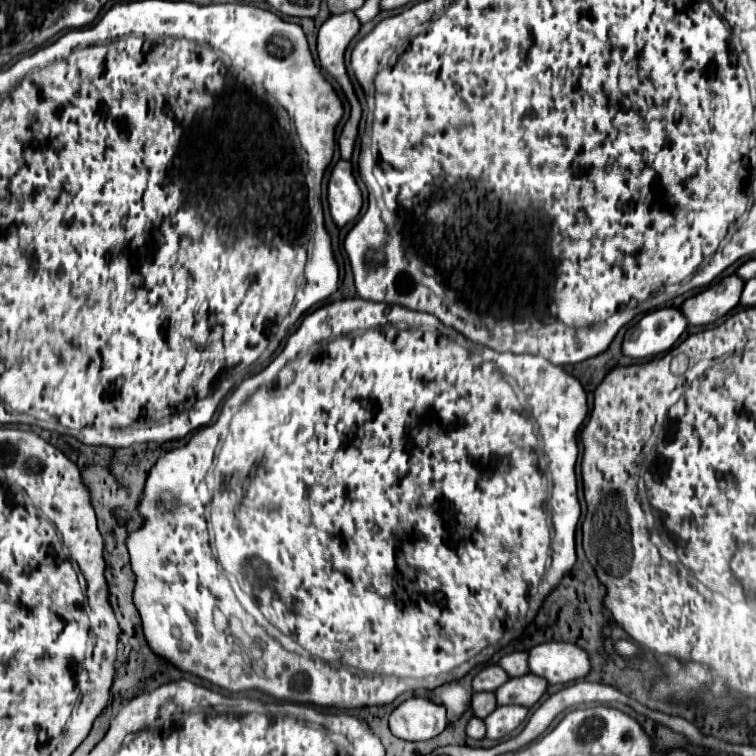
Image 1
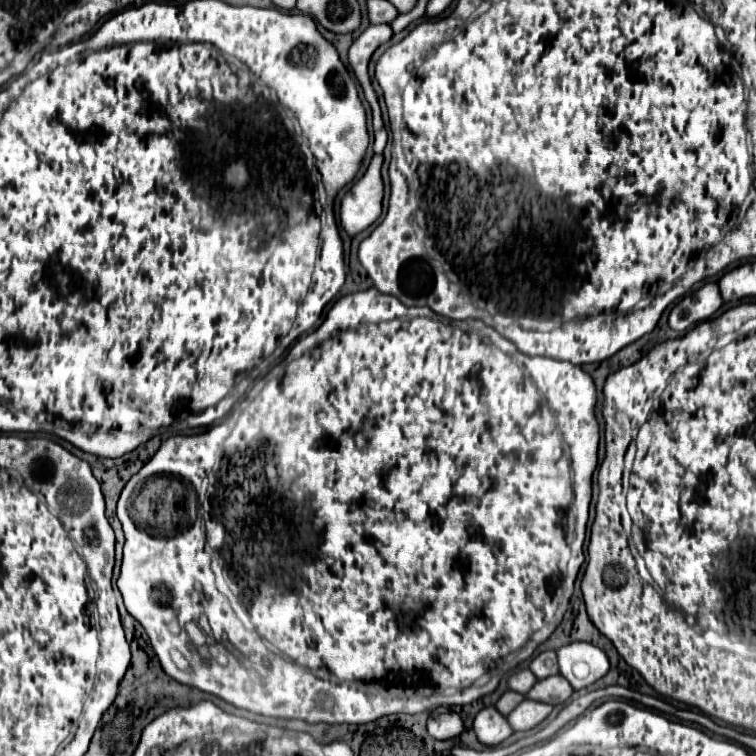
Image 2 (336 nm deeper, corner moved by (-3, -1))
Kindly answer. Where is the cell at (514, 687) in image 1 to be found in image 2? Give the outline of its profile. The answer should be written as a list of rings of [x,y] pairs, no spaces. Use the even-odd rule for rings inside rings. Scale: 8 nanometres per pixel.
[[[557,674],[557,676],[549,676],[545,680],[537,680],[525,698],[555,706],[555,704],[563,704],[571,694],[573,694],[571,684],[563,676]]]

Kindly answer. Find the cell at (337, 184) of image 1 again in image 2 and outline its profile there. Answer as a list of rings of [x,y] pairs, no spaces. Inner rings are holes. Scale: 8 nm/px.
[[[373,156],[363,178],[359,178],[341,200],[341,226],[349,236],[355,236],[369,228],[381,216],[383,180],[381,180],[383,156]]]

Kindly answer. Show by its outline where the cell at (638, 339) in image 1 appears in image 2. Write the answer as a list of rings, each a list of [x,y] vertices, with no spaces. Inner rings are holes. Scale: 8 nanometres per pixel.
[[[709,282],[707,286],[701,286],[697,292],[687,294],[681,302],[675,304],[673,312],[669,314],[669,326],[675,332],[685,332],[695,324],[711,318],[721,304],[723,302],[719,298],[717,284]]]

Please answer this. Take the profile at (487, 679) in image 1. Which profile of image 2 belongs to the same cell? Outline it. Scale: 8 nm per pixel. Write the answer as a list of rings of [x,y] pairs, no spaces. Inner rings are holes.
[[[525,668],[525,670],[519,670],[519,672],[515,672],[513,676],[509,676],[507,686],[509,686],[509,690],[513,690],[513,692],[527,694],[529,688],[531,688],[535,682],[537,682],[537,678],[531,674],[531,670]]]

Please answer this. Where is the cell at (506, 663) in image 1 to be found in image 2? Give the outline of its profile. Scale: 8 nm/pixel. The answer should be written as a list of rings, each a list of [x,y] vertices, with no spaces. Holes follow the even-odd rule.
[[[547,650],[547,652],[541,652],[539,656],[535,656],[529,664],[529,670],[541,680],[541,678],[547,678],[547,676],[553,676],[553,674],[559,674],[557,670],[557,656],[555,652]]]

